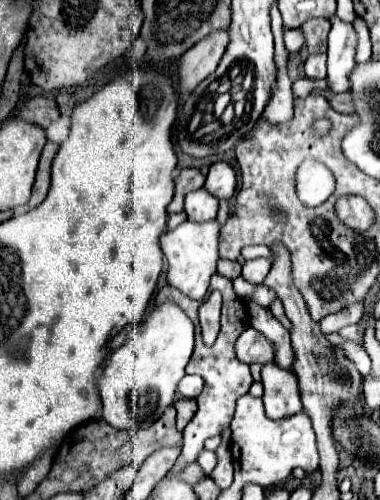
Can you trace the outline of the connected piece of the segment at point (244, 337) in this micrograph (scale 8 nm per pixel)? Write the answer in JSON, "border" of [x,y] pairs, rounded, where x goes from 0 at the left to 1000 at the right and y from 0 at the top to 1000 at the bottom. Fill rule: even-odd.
{"border":[[[653,654],[621,682],[616,690],[616,702],[626,710],[626,718],[647,730],[663,730],[663,726],[705,726],[721,718],[721,694],[711,694],[716,686],[689,670],[679,666],[674,658]]]}

